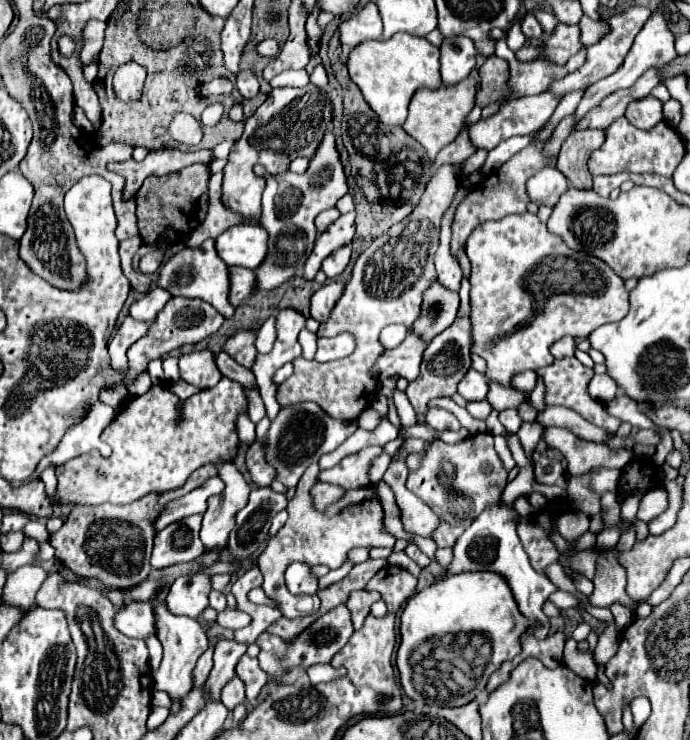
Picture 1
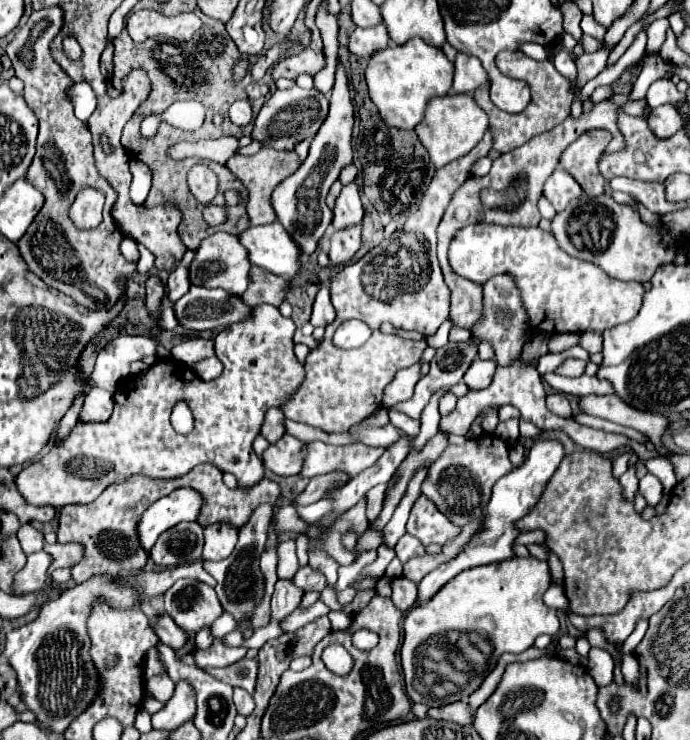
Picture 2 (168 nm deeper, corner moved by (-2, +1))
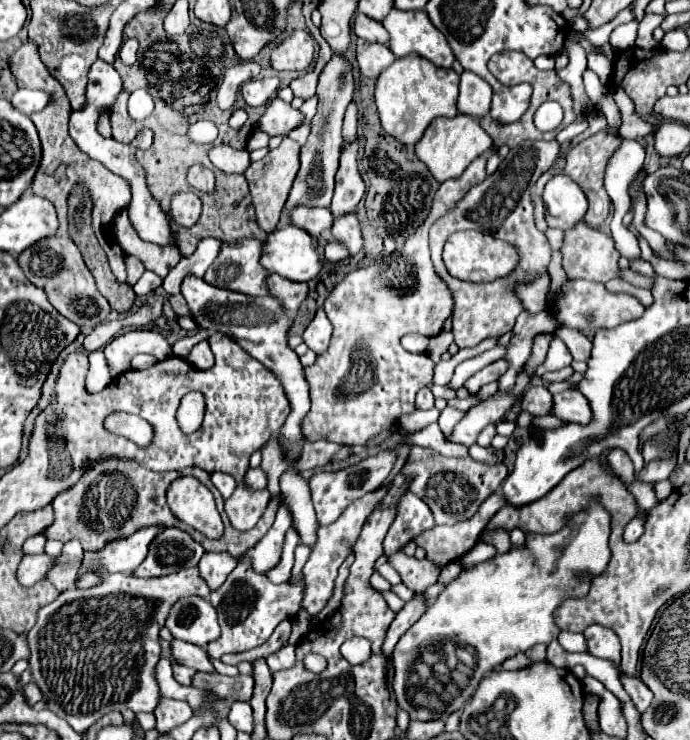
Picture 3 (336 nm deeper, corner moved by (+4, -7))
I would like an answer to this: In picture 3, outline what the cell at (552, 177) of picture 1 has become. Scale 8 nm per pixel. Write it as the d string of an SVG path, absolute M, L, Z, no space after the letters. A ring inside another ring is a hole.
M557 174L545 184L545 222L549 228L571 228L587 212L587 198L577 182L567 174Z

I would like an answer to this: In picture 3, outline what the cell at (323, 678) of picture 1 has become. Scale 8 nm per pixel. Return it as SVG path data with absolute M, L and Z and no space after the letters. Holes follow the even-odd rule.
M291 644L283 646L279 652L275 652L267 658L267 666L271 668L271 672L291 668L293 664L295 664L295 646L291 646Z

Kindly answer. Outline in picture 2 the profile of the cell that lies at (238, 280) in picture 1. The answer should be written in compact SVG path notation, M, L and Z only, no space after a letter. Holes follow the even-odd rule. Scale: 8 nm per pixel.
M251 266L249 270L249 288L243 292L241 300L245 300L247 306L255 308L259 304L273 304L279 306L285 298L285 288L287 288L287 280L283 280L281 276L275 276L259 266Z

